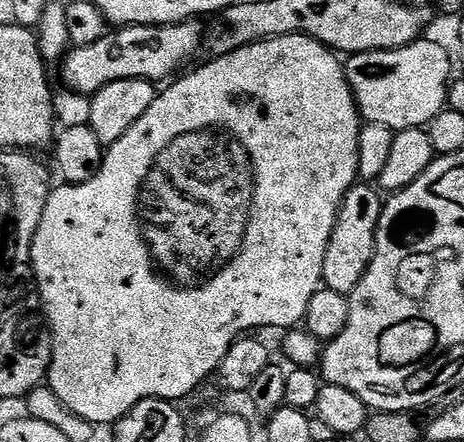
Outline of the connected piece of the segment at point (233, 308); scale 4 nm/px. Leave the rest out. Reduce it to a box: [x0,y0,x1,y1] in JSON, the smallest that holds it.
[31,35,361,425]

